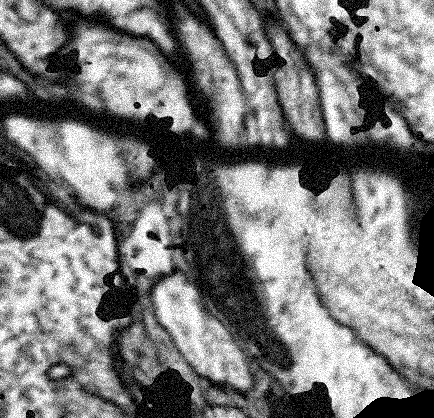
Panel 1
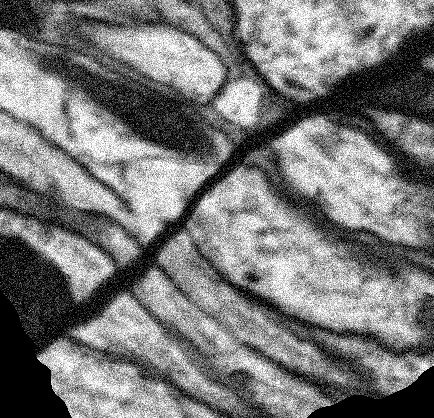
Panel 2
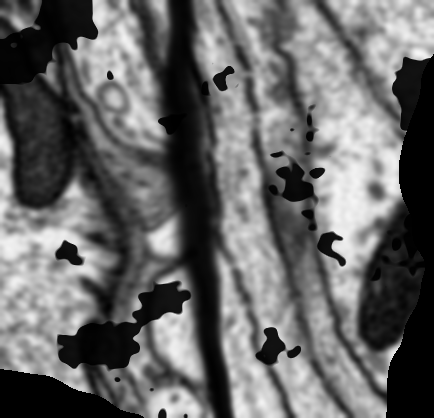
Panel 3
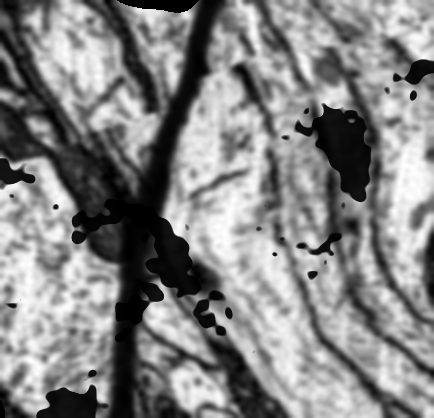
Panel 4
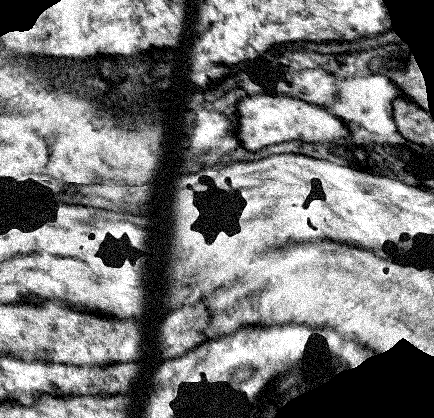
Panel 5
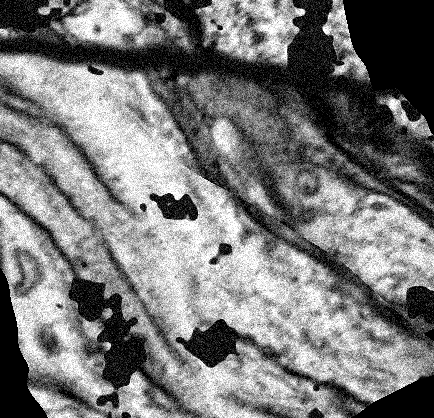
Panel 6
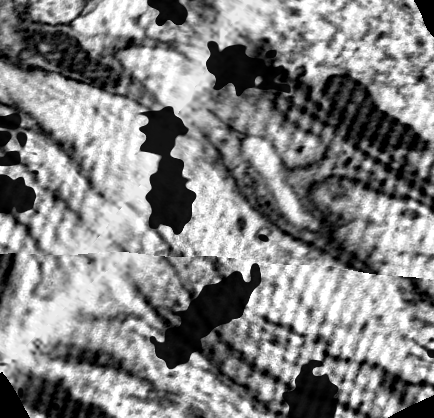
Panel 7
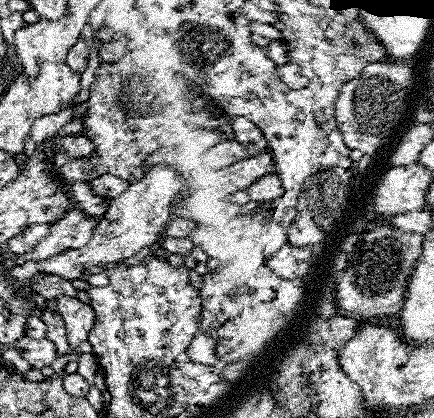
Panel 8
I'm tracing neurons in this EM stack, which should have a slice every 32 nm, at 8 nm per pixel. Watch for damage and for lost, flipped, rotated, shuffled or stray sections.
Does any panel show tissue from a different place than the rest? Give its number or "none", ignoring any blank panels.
8

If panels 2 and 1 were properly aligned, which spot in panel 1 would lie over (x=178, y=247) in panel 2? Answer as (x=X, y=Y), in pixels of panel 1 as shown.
(x=259, y=131)

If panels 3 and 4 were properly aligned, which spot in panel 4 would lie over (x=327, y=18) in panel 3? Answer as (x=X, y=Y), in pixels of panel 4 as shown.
(x=315, y=7)

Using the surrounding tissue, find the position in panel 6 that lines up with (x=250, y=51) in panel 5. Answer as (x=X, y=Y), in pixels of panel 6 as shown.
(x=210, y=40)

